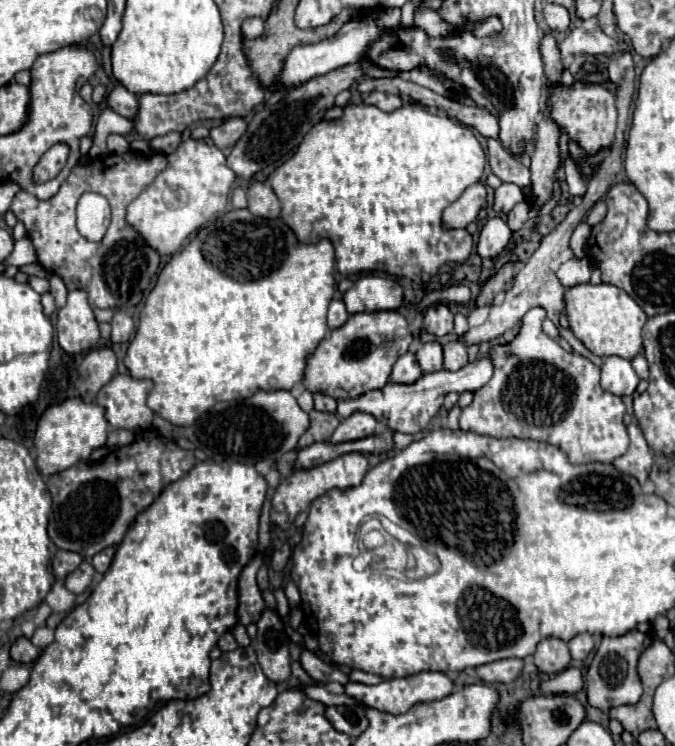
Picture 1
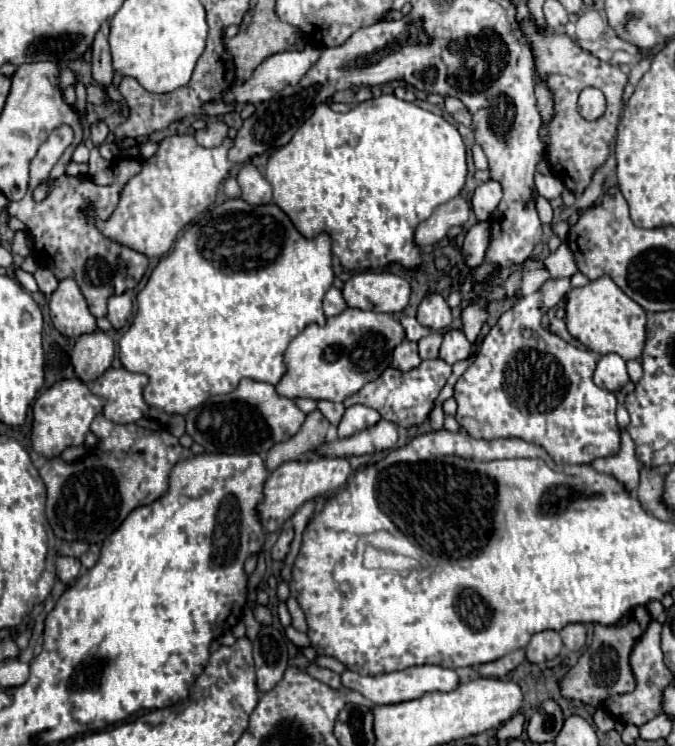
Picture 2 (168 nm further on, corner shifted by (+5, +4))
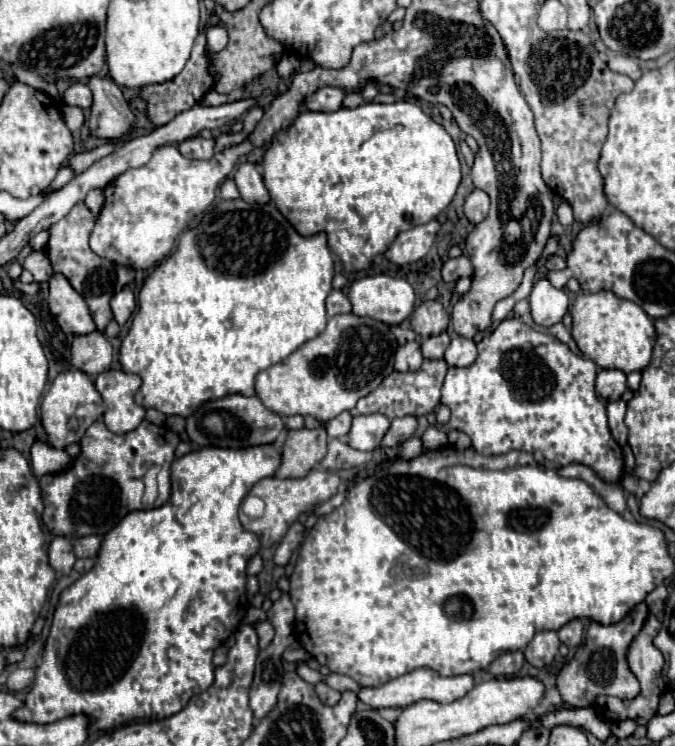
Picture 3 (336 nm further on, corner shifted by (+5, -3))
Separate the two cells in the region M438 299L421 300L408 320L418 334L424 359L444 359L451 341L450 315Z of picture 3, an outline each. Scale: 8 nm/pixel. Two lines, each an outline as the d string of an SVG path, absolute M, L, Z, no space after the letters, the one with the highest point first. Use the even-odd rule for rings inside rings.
M438 299L421 300L408 320L419 340L450 330L450 315Z
M441 332L436 336L429 336L420 340L420 346L422 350L422 356L424 359L438 360L444 359L447 347L449 347L451 341L451 332Z

